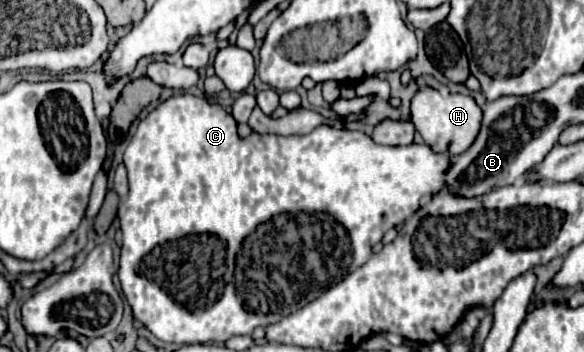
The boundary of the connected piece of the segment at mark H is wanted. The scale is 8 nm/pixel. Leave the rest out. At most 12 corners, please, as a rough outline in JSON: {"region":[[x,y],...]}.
{"region":[[422,86],[410,102],[432,150],[462,154],[478,136],[472,96]]}

